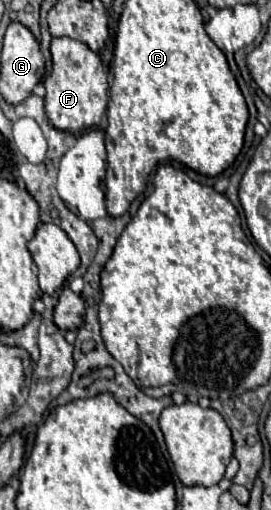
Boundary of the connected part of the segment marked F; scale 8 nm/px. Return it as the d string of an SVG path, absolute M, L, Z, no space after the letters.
M53 38L51 42L51 58L53 70L49 78L45 78L45 114L53 128L63 132L81 132L97 128L103 122L107 108L107 88L109 78L103 72L103 64L95 52L91 52L85 44L71 38Z

